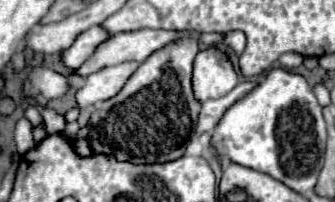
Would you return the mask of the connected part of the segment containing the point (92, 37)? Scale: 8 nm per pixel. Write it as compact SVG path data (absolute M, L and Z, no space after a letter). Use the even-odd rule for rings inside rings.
M90 27L88 31L80 33L74 43L62 51L60 59L62 59L62 65L64 67L70 67L70 69L76 69L80 67L92 53L94 53L94 47L98 47L98 43L102 43L102 39L108 39L106 31L102 31L102 27Z

